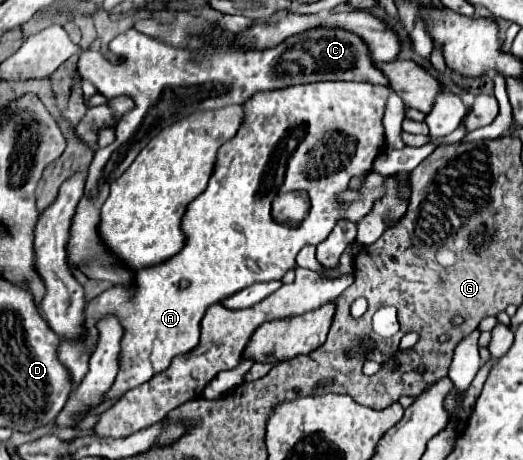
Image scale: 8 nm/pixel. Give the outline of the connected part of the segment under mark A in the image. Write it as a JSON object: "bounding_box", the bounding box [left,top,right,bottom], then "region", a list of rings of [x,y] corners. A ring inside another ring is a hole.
{"bounding_box":[60,81,388,399],"region":[[[348,81],[294,85],[254,95],[254,99],[246,103],[246,123],[242,125],[242,131],[238,131],[238,135],[230,139],[222,151],[218,151],[218,163],[206,191],[198,195],[198,199],[194,199],[186,209],[186,215],[182,219],[182,231],[186,235],[184,249],[160,265],[140,269],[136,273],[134,287],[110,287],[94,301],[90,301],[86,307],[84,325],[86,337],[76,343],[60,343],[60,359],[68,367],[72,381],[80,383],[88,371],[90,355],[86,349],[90,345],[96,345],[98,331],[94,323],[98,317],[106,313],[118,315],[124,327],[120,371],[112,389],[106,393],[106,399],[112,399],[166,371],[176,355],[192,351],[198,345],[200,319],[212,303],[218,303],[218,299],[226,299],[226,295],[234,295],[234,291],[240,291],[252,283],[282,279],[286,271],[296,267],[296,255],[304,245],[322,243],[340,219],[352,223],[364,219],[372,211],[374,203],[386,195],[386,177],[374,171],[374,159],[386,147],[382,117],[386,111],[388,95],[388,87]],[[354,175],[362,177],[362,187],[358,187],[360,197],[352,203],[342,203],[338,195],[350,189],[350,179]],[[288,191],[306,191],[310,197],[310,211],[306,219],[296,227],[276,223],[270,215],[272,199]],[[180,281],[188,281],[190,285],[186,289],[180,289]]]}

